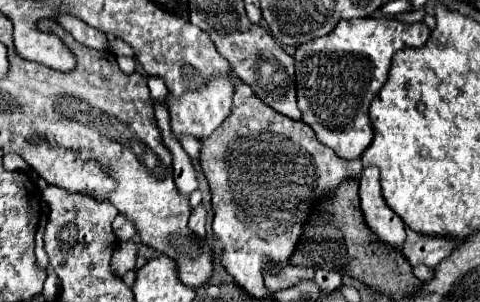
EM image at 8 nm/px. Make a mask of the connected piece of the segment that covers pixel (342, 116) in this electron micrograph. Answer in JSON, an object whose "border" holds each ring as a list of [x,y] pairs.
{"border":[[[367,17],[367,19],[341,21],[329,35],[303,43],[293,55],[295,57],[297,105],[303,113],[301,121],[309,123],[317,139],[325,143],[327,147],[331,147],[341,159],[347,159],[347,161],[359,159],[373,139],[373,129],[369,123],[369,105],[387,81],[393,53],[405,47],[421,47],[429,39],[429,33],[431,31],[423,23],[407,25],[407,23],[399,23],[393,17],[381,17],[381,19]]]}

